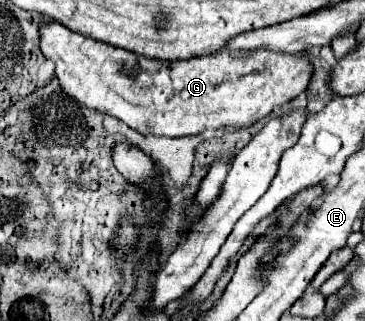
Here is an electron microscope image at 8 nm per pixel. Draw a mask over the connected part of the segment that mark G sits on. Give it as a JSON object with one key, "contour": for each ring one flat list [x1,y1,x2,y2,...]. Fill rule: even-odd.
{"contour":[[45,23,41,25,41,53,51,59,57,65,57,79,61,83,61,89,77,99,79,103,83,103,89,109,95,109,99,113,117,117,119,121,123,121,125,125,129,125,131,129,139,131,141,135,165,135,165,137,191,137,191,135,201,135,207,129,221,129,221,127,237,127,237,129,245,129,251,127,253,123,257,123,259,119,263,119,265,115,269,115,275,107,281,107,285,103,289,103,291,99,295,99,299,93,303,93,307,89,307,83,311,79,311,65,301,57,301,55,285,55,285,53,271,53,271,51,221,51,221,53,213,53,213,55,201,55,201,57,191,57,185,61,157,61,157,59,149,59,149,57,141,57,135,55,131,51,123,51,119,47,95,41,91,37,79,35,67,27,63,27,61,23]]}

